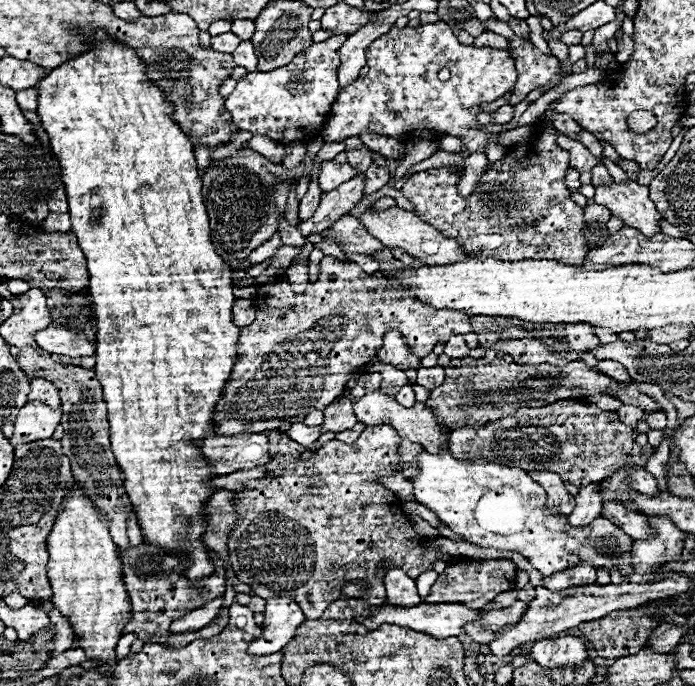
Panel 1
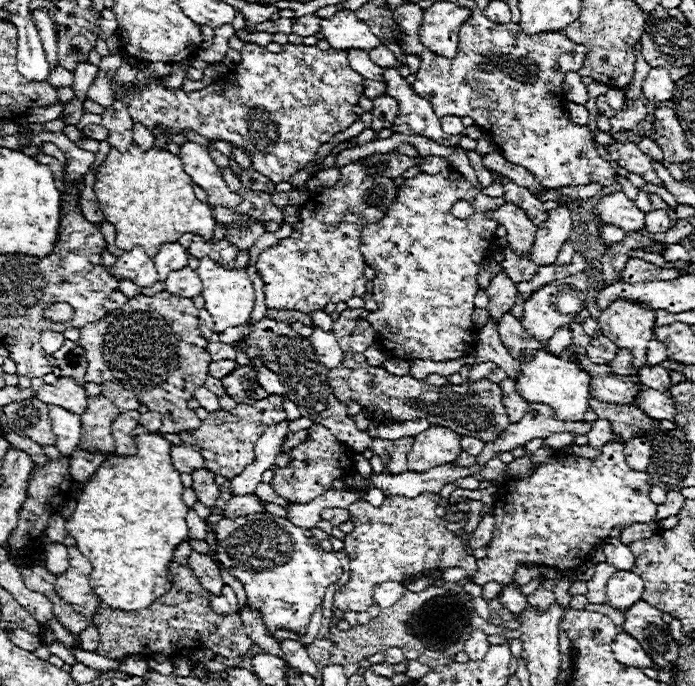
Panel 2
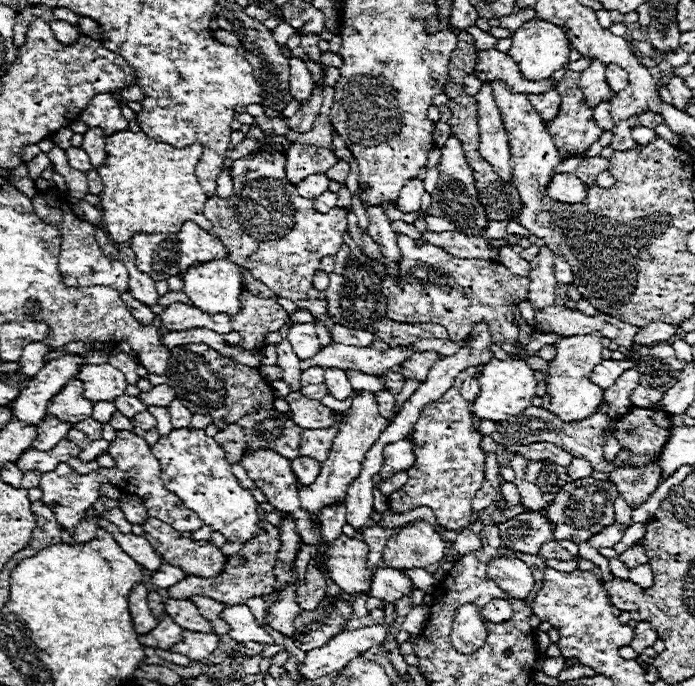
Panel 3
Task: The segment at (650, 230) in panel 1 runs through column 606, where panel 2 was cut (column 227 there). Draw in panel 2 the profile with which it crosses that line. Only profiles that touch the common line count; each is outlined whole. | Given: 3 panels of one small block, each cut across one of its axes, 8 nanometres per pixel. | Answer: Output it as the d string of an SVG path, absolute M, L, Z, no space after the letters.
M186 142L180 150L182 150L180 158L184 162L186 174L190 174L194 184L198 184L200 188L206 190L210 206L236 208L242 202L242 196L230 192L218 166L212 162L210 154L202 146L198 146L194 142Z

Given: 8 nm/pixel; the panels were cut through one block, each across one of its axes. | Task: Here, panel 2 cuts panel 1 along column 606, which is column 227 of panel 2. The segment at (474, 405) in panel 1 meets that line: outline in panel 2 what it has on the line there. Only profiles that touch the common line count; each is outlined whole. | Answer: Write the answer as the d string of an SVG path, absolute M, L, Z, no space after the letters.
M238 366L230 376L222 378L226 394L236 402L256 402L258 398L266 398L268 392L258 384L256 374L250 366Z

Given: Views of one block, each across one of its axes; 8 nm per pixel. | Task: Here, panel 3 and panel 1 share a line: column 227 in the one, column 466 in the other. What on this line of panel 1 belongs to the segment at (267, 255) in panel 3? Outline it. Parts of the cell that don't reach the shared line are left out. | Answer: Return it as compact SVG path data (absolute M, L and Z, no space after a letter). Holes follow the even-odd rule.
M534 128L534 134L514 144L506 158L490 164L482 182L468 198L458 196L456 184L460 178L448 168L432 168L410 176L402 186L402 194L428 224L436 226L448 238L458 238L472 258L506 258L512 262L520 258L552 258L582 266L588 252L582 234L584 208L566 196L564 174L568 162L570 154L556 146L554 130ZM524 224L532 226L520 228ZM484 234L498 238L484 238Z

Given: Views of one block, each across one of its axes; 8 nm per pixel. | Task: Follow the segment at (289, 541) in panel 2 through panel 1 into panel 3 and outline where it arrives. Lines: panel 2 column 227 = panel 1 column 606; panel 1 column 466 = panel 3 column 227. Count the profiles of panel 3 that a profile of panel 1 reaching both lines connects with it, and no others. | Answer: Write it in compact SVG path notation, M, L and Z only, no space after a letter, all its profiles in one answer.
M176 428L152 446L152 454L162 466L164 486L180 496L184 506L194 510L206 526L210 526L214 532L224 534L228 542L244 544L256 536L256 528L260 522L258 502L248 490L238 484L224 450L216 444L214 438L206 436L204 430Z

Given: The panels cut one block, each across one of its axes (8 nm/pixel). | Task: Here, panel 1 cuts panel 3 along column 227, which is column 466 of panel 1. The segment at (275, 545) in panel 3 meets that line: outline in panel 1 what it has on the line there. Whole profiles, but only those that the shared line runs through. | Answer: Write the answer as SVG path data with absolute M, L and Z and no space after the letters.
M470 560L470 562L450 562L450 566L438 576L430 594L424 598L428 604L440 602L462 602L472 610L480 610L486 602L494 600L500 592L506 592L516 582L516 566L512 560Z

